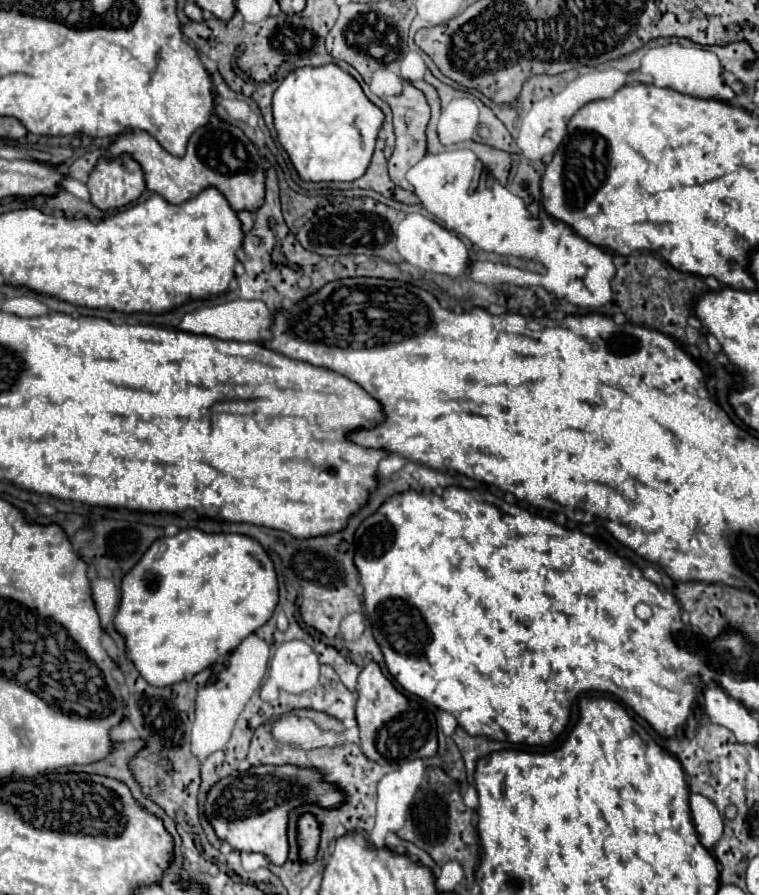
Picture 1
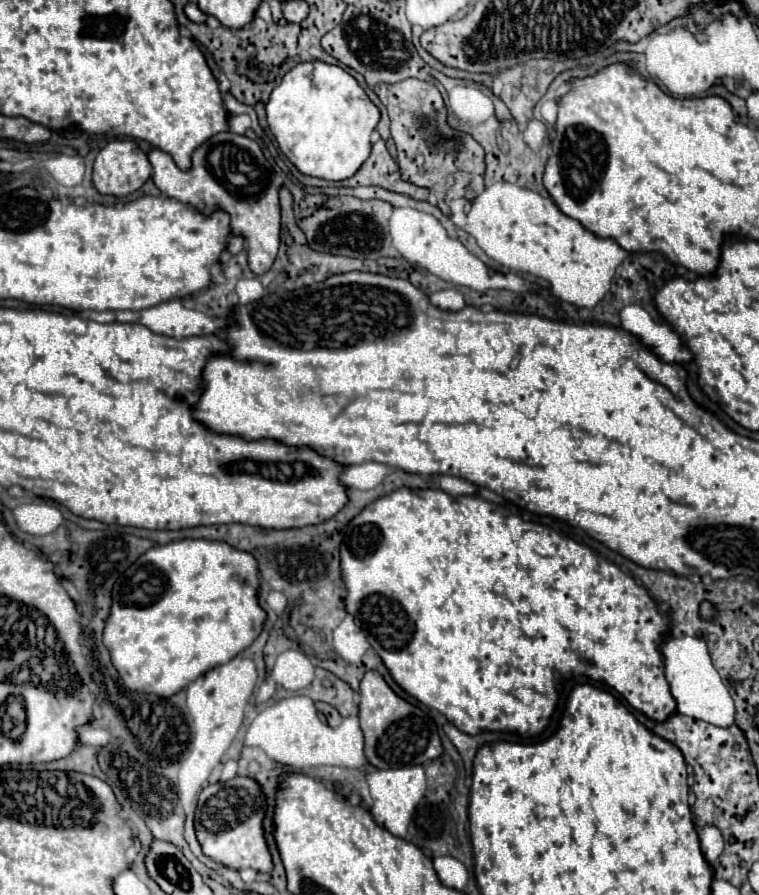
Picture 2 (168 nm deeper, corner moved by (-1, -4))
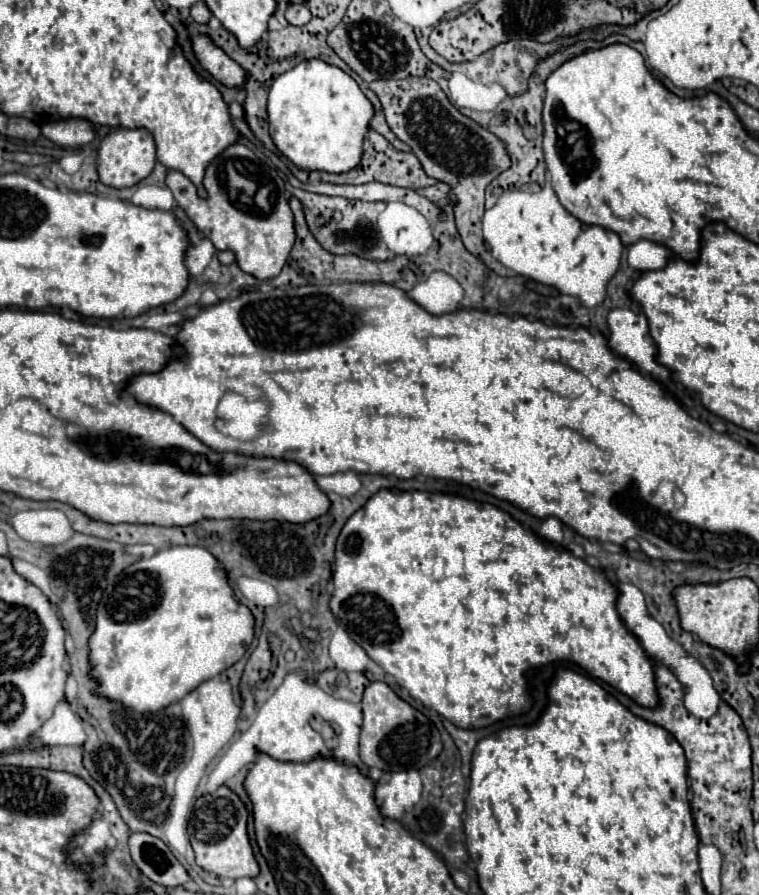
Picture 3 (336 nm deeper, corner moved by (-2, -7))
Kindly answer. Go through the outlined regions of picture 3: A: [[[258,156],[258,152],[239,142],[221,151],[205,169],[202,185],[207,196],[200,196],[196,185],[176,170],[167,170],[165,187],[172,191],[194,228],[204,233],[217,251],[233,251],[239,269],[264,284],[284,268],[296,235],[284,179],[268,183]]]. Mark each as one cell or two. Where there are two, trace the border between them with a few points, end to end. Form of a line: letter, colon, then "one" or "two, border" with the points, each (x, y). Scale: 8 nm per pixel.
A: one

